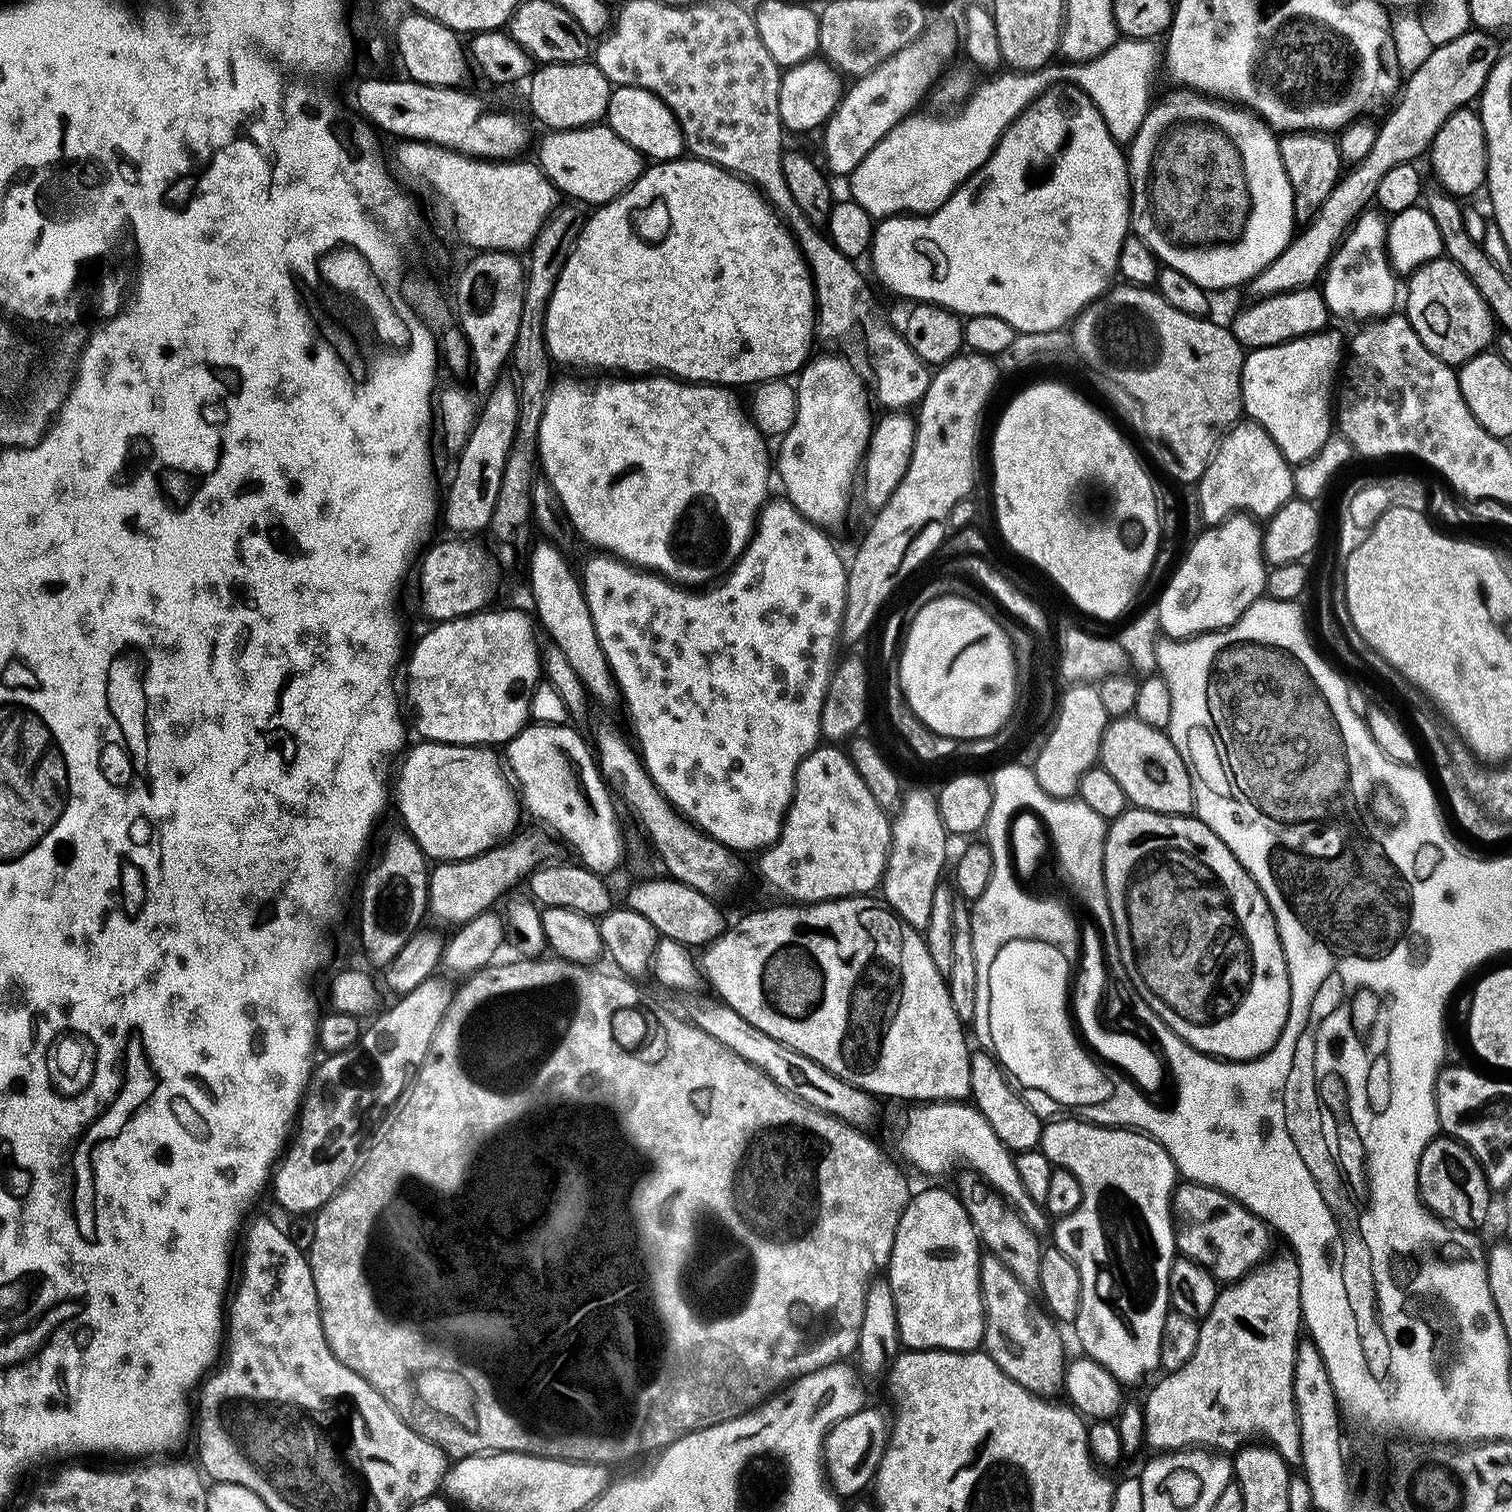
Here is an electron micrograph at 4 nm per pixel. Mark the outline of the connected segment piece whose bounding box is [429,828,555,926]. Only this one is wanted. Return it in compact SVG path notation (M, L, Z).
M537 829L513 837L509 842L488 851L477 859L452 861L448 864L439 863L431 871L429 890L431 917L452 924L451 926L468 924L482 913L491 911L500 898L505 899L514 890L512 888L523 880L525 883L537 869L547 863L547 860L555 857L548 840L549 833Z

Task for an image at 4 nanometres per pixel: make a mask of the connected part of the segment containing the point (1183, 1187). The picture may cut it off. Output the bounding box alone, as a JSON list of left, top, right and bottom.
[1174,1183,1272,1282]

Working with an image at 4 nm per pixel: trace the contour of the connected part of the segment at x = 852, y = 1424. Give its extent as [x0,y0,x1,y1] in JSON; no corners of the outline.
[825,1406,896,1500]

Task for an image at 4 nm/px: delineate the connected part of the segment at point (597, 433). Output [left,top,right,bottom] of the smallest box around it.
[538,374,774,590]

